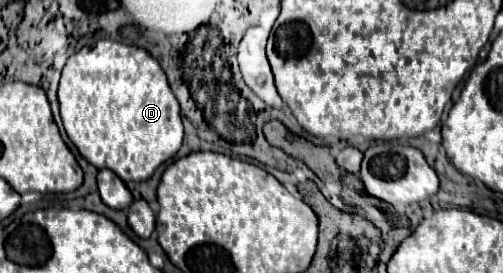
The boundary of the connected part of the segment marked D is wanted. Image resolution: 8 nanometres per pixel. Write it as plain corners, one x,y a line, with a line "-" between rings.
100,39
94,45
82,47
74,53
60,77
58,87
60,115
70,141
78,147
80,155
98,169
114,171
124,183
146,181
162,161
168,161
182,147
184,127
180,119
180,105
166,81
160,63
142,47

